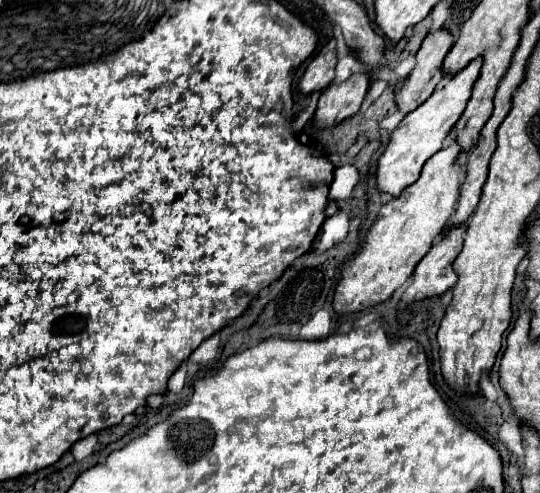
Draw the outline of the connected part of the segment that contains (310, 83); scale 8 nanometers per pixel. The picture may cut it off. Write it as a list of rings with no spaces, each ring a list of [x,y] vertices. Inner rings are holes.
[[[330,40],[320,54],[308,64],[302,80],[300,80],[300,92],[312,94],[322,92],[334,78],[336,68],[336,40]]]

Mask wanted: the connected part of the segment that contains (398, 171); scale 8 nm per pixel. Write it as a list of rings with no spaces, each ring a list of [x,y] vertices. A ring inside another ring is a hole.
[[[480,58],[474,60],[472,64],[468,64],[462,72],[458,72],[458,76],[452,76],[444,84],[442,90],[434,92],[424,104],[420,104],[414,112],[410,112],[398,124],[398,128],[390,136],[390,144],[386,146],[384,154],[378,158],[378,166],[376,166],[376,186],[382,194],[400,196],[402,188],[406,188],[406,186],[414,184],[414,180],[418,180],[424,162],[442,148],[446,134],[462,116],[466,102],[470,98],[470,88],[476,82],[478,74],[480,74]]]

